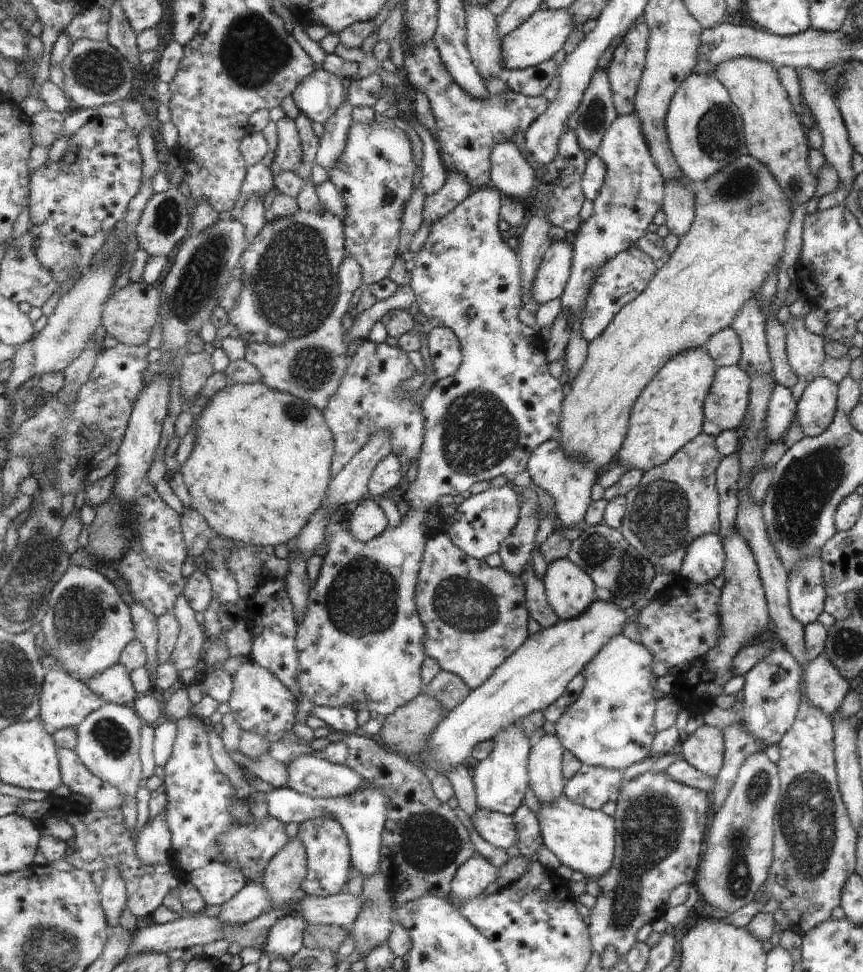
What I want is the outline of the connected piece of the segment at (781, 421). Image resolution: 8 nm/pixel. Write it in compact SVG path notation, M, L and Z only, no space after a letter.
M775 384L772 388L764 420L768 440L766 446L787 432L796 411L796 402L793 400L787 387Z

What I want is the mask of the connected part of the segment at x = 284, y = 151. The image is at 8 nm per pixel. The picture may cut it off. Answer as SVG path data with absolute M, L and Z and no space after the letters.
M284 116L276 122L276 126L279 150L275 162L271 164L275 175L281 171L293 171L304 162L304 150L296 119Z

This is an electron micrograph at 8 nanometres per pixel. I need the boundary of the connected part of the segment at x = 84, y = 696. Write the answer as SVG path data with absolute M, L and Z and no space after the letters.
M57 669L49 671L44 677L40 694L40 716L44 724L52 732L60 731L63 729L75 729L88 718L92 712L103 708L109 704L102 696L93 692L81 680L76 679L73 675Z

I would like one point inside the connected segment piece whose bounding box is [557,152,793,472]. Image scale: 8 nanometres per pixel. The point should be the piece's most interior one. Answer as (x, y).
(736, 241)

